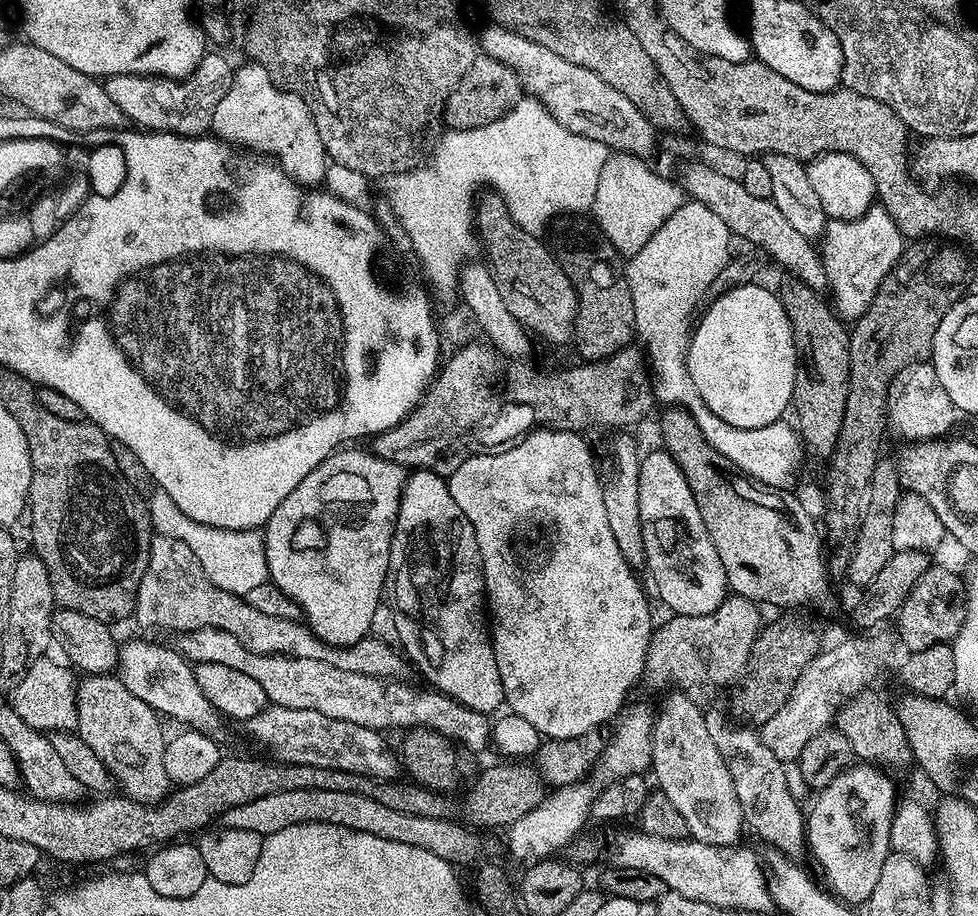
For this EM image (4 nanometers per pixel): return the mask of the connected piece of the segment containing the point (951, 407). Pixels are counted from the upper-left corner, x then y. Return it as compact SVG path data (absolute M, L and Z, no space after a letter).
M932 362L906 367L892 383L888 392L887 427L904 442L935 440L949 435L956 424L958 406L938 382L936 365Z

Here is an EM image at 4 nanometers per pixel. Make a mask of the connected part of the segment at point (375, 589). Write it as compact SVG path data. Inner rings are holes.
M337 450L320 462L317 468L312 468L310 474L302 478L302 482L296 484L296 489L289 492L285 500L281 500L277 508L273 508L272 516L269 518L262 535L265 544L265 556L268 559L268 572L271 583L275 584L285 597L297 600L304 607L304 612L308 615L306 619L307 627L311 628L312 633L323 640L325 645L334 646L333 649L339 650L348 648L352 644L365 639L372 628L372 623L376 620L376 611L380 608L380 595L385 595L386 581L388 575L388 559L392 548L392 534L396 523L396 515L400 509L400 496L404 492L405 471L400 465L378 457L371 450L365 452L343 452Z

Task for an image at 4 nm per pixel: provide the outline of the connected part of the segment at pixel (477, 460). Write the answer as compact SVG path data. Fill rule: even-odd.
M544 426L539 430L529 431L523 439L516 442L521 444L513 443L503 450L492 450L487 454L474 454L466 458L466 462L462 462L462 466L458 466L458 470L454 470L451 476L447 477L450 494L456 505L463 510L464 517L470 522L478 542L486 604L490 609L492 649L498 662L498 674L502 678L504 699L509 705L512 703L510 708L513 713L524 716L527 722L537 727L541 737L549 740L574 739L587 731L604 726L608 720L607 712L618 711L623 706L632 683L644 676L644 663L654 631L652 612L648 609L648 600L644 597L643 588L636 581L637 573L628 565L626 558L622 558L622 550L618 550L618 542L614 542L614 533L610 531L610 518L606 518L604 505L606 488L605 485L600 485L600 476L596 473L592 452L584 438L578 432L553 432L551 428ZM520 551L544 556L544 560L539 560L536 556L523 560L522 557L516 556L516 552Z

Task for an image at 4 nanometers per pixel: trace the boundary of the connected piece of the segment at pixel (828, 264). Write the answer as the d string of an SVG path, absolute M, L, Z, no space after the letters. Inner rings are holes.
M874 206L856 220L829 220L824 225L822 243L824 243L822 259L825 269L828 271L831 303L845 321L855 322L870 306L879 284L903 255L906 249L906 238L898 230L894 218L890 218L888 211L882 206Z

